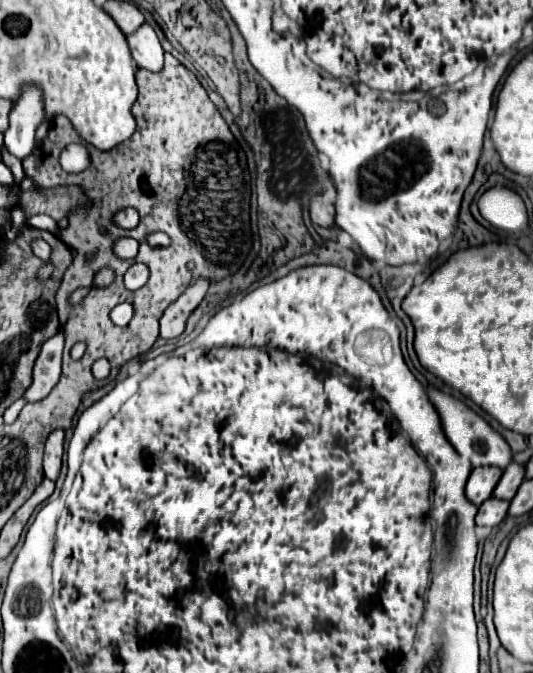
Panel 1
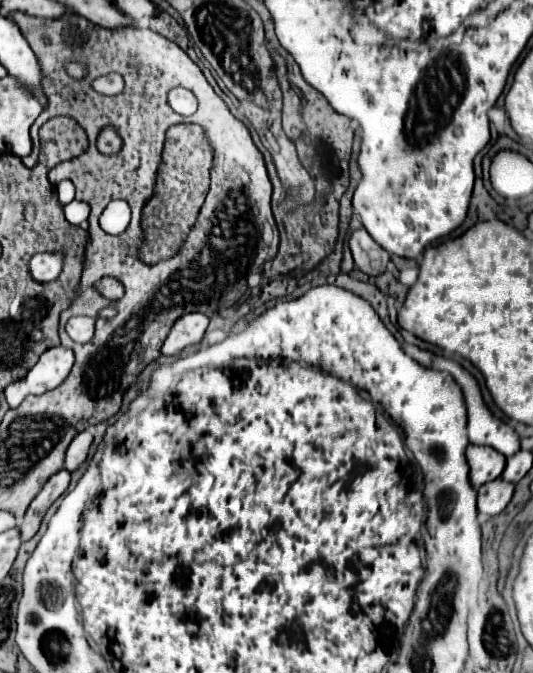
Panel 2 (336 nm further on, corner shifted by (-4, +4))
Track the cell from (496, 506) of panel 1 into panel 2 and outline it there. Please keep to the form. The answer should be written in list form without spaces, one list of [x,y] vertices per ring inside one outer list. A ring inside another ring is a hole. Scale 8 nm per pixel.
[[[502,478],[492,480],[490,484],[484,484],[478,490],[478,512],[486,516],[500,514],[508,506],[512,494],[514,494],[514,484],[504,482]]]

